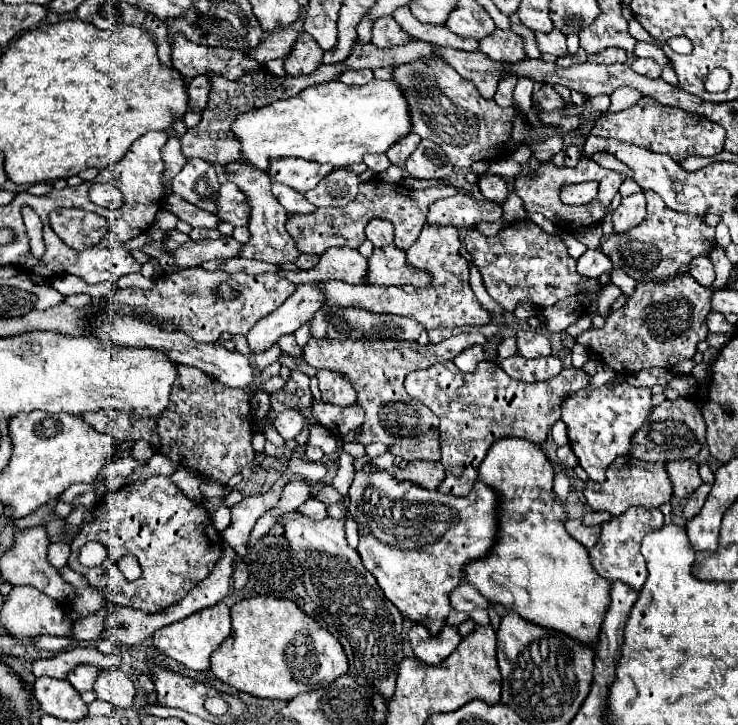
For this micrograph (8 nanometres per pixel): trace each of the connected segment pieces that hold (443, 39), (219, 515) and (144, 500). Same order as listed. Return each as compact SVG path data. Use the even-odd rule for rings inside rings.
M399 7L393 13L393 19L403 27L405 33L409 33L411 37L419 39L419 41L427 41L427 43L435 43L437 47L453 47L459 51L479 51L479 41L477 39L461 39L459 35L453 35L445 25L425 25L419 23L409 7Z
M219 507L215 513L213 513L213 525L217 527L217 529L225 529L227 525L229 525L229 519L231 519L231 515L229 515L229 507Z
M169 477L133 481L119 491L109 493L103 499L103 505L101 501L95 505L95 521L83 523L71 543L69 567L75 573L81 573L91 587L103 591L107 601L157 613L183 599L213 571L223 551L223 539L207 537L209 529L209 511L199 501L185 497ZM87 541L99 541L105 545L107 559L103 565L83 567L77 561L79 549ZM125 553L133 553L139 559L143 573L135 581L127 581L117 567L117 559ZM101 571L107 575L103 577Z

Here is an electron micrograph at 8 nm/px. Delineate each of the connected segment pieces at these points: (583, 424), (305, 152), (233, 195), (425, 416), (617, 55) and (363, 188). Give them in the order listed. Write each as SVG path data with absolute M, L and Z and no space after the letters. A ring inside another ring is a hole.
M629 383L585 387L563 403L563 423L567 425L569 445L579 459L579 465L587 471L591 481L603 483L607 467L621 455L631 451L631 439L637 429L647 421L653 411L651 389L631 387Z
M329 81L325 85L313 85L303 89L299 95L275 101L271 105L247 111L237 115L233 121L233 137L241 143L241 163L249 163L259 171L267 173L271 159L279 157L301 157L317 163L331 163L335 167L349 167L363 161L365 153L385 153L397 139L405 137L411 131L411 119L407 113L405 97L395 81L377 81L363 87L349 87L341 81Z
M231 181L223 183L219 189L219 219L227 221L231 225L247 225L249 223L249 203L243 191Z
M461 333L455 335L451 339L445 339L441 343L429 343L429 345L419 345L417 341L389 341L389 339L347 339L347 341L317 341L311 339L309 345L303 351L303 359L307 365L311 365L313 369L321 371L321 369L329 369L335 373L341 373L357 391L357 405L361 405L365 409L365 423L357 435L357 443L361 445L369 445L373 441L379 441L387 447L387 451L393 457L401 457L403 461L415 461L415 459L427 459L427 461L439 461L439 419L437 415L433 415L431 409L427 409L425 405L417 403L415 399L411 399L405 389L403 389L403 381L405 375L411 373L413 369L427 369L435 363L441 361L453 361L463 349L473 347L473 345L481 345L485 347L493 337L485 337L481 333Z
M609 47L601 53L595 53L595 55L587 55L587 61L591 63L605 63L605 65L611 65L611 63L625 63L627 61L627 53L619 47Z
M367 181L367 183L360 184L357 197L349 205L345 205L343 209L321 207L314 213L307 214L308 221L306 214L292 214L288 218L286 229L297 243L297 249L301 253L321 255L329 247L353 247L353 249L357 249L365 239L365 227L371 221L371 217L383 217L395 225L395 233L397 231L401 233L401 249L409 249L421 233L421 227L423 227L427 213L429 213L429 205L435 203L437 199L451 197L455 193L461 193L461 189L457 189L457 187L433 187L433 189L425 189L425 191L413 191L413 189L407 189L403 185L391 185L391 183L383 183L383 181Z

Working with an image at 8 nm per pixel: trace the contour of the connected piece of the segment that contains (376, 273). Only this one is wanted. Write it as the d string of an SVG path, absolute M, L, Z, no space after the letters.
M393 243L389 247L375 249L369 257L369 273L367 273L369 285L413 285L413 287L427 287L429 273L417 271L407 263L405 251L395 247Z

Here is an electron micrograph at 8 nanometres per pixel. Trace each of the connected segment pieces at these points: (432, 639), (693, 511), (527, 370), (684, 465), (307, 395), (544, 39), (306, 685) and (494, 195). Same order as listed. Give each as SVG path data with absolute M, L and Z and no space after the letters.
M415 623L409 629L409 641L415 651L415 657L427 665L439 665L457 649L461 643L461 635L457 627L443 627L439 635L431 635L427 627Z
M703 483L703 485L687 499L687 503L685 503L685 507L683 507L683 513L685 513L687 519L693 519L693 517L701 511L701 507L703 507L709 491L711 491L711 485L709 485L709 483Z
M517 355L517 357L499 358L498 364L505 369L509 377L525 381L525 383L551 379L563 369L563 361L553 355L537 357L537 359L525 359Z
M691 459L667 463L667 473L669 473L669 479L673 483L673 495L677 499L689 497L703 483L699 477L699 467Z
M291 371L291 377L287 385L271 395L271 421L275 419L277 413L291 409L291 407L311 407L313 397L309 391L309 377L303 375L301 371Z
M553 29L551 33L535 33L535 37L541 53L551 53L555 57L569 57L565 35L559 29Z
M257 595L243 599L231 607L231 635L213 651L211 655L211 671L223 683L245 691L263 699L281 699L291 701L295 695L303 691L313 691L333 683L337 677L345 675L349 669L347 655L341 643L323 629L317 621L305 615L301 607L297 607L289 599L277 599L269 595Z
M489 175L489 177L479 179L479 191L487 201L493 201L497 205L503 205L507 195L509 195L507 181L503 177L497 177L497 175Z

